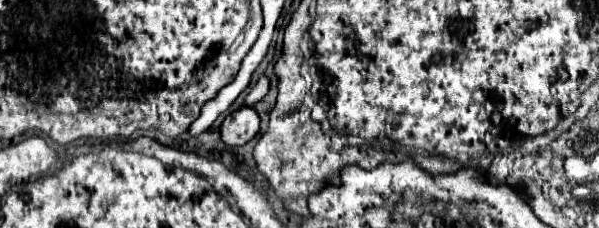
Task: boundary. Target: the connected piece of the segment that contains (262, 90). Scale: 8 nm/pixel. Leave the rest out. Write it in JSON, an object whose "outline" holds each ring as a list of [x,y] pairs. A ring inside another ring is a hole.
{"outline":[[[262,75],[260,79],[258,79],[258,83],[252,87],[252,91],[248,93],[248,97],[246,97],[246,105],[254,105],[254,103],[258,103],[266,93],[268,93],[268,79]]]}

